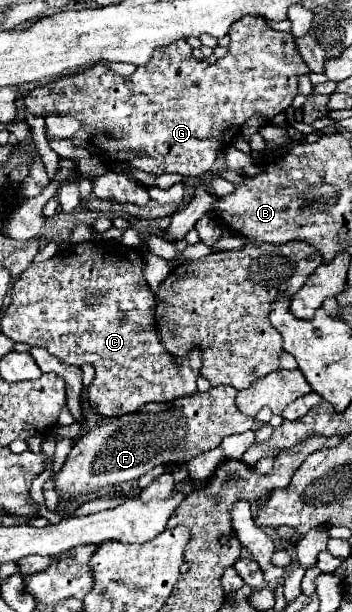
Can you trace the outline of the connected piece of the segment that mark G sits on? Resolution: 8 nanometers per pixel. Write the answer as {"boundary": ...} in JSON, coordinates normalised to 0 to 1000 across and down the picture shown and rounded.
{"boundary":[[[688,29],[653,46],[653,65],[642,92],[608,105],[557,98],[540,72],[517,65],[438,82],[432,95],[409,108],[392,108],[369,127],[352,127],[318,118],[295,101],[278,101],[239,118],[176,124],[153,134],[91,144],[68,154],[68,170],[91,186],[148,183],[165,190],[222,193],[233,209],[261,219],[261,235],[313,261],[341,261],[420,284],[494,281],[557,291],[597,278],[619,248],[659,232],[699,193],[733,183],[773,196],[784,186],[824,176],[847,154],[847,124],[881,121],[869,101],[847,88],[835,59],[824,52],[773,49],[750,29]]]}

